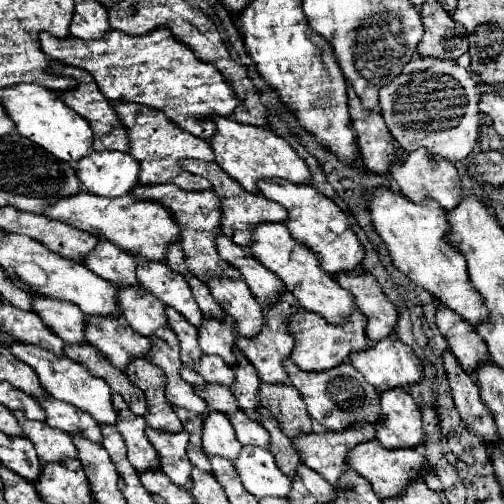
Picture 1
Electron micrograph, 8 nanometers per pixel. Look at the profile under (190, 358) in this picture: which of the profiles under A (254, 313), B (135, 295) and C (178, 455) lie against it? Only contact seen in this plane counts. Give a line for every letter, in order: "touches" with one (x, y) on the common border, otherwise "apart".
A: apart
B: touches (166, 316)
C: apart

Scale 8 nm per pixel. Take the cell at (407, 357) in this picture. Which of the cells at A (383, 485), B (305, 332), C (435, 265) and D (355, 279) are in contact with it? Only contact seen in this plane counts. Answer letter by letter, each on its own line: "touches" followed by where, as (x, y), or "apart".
A: apart
B: touches (357, 351)
C: apart
D: touches (381, 339)

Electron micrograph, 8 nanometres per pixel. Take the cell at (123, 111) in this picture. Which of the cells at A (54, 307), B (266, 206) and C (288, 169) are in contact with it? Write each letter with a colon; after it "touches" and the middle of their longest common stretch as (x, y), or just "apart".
A: apart
B: touches (192, 172)
C: touches (211, 149)

